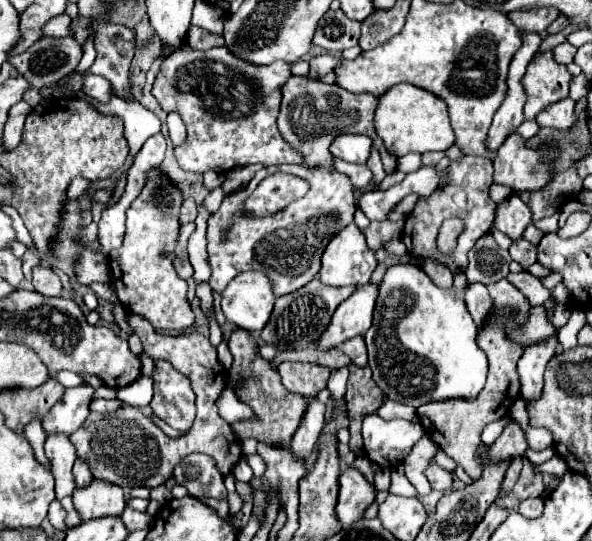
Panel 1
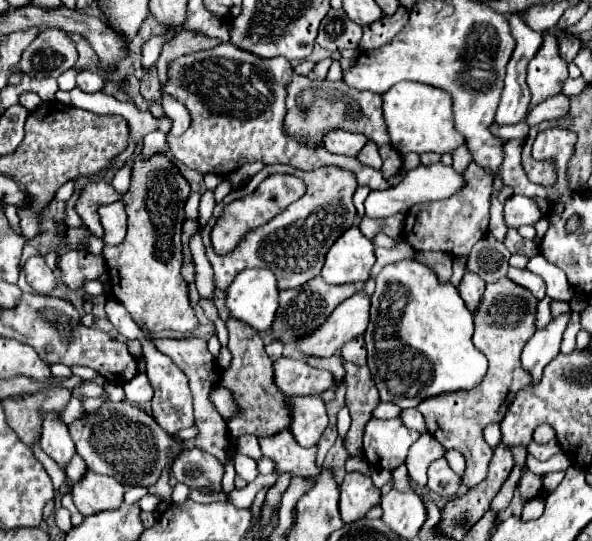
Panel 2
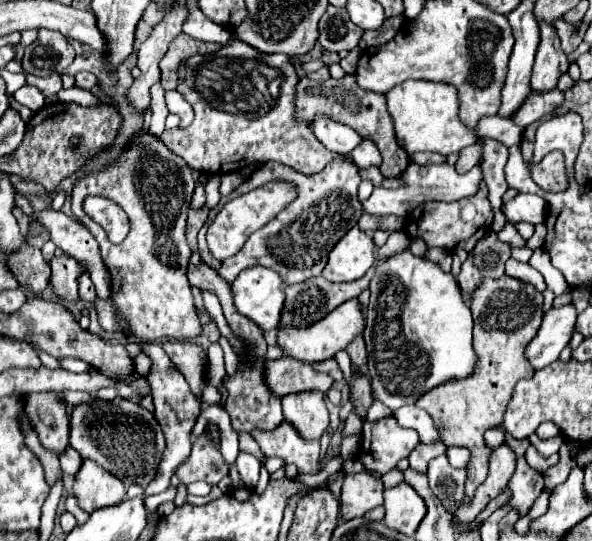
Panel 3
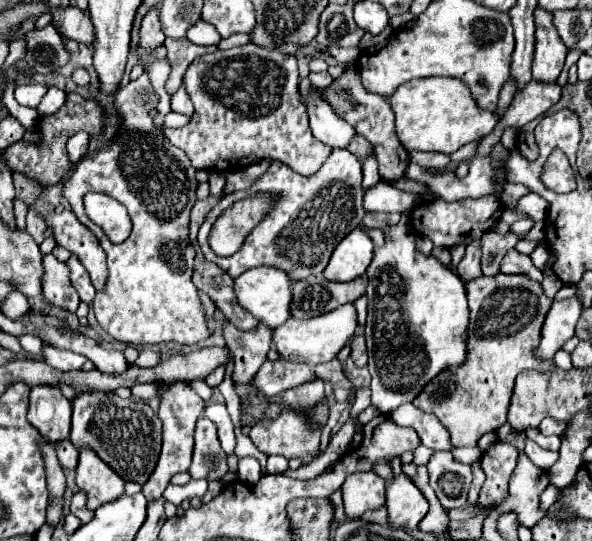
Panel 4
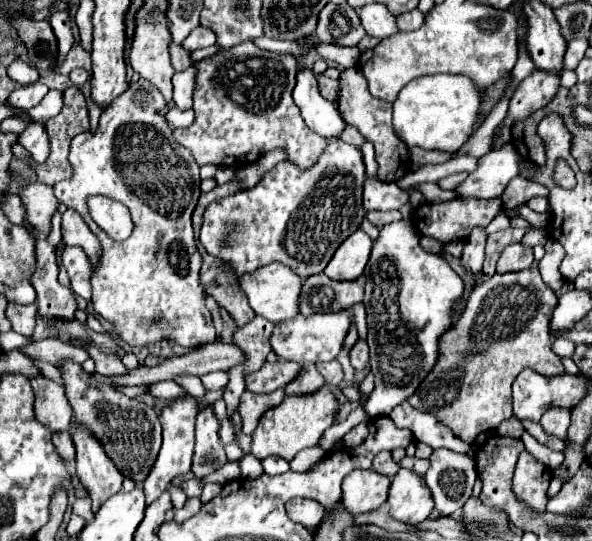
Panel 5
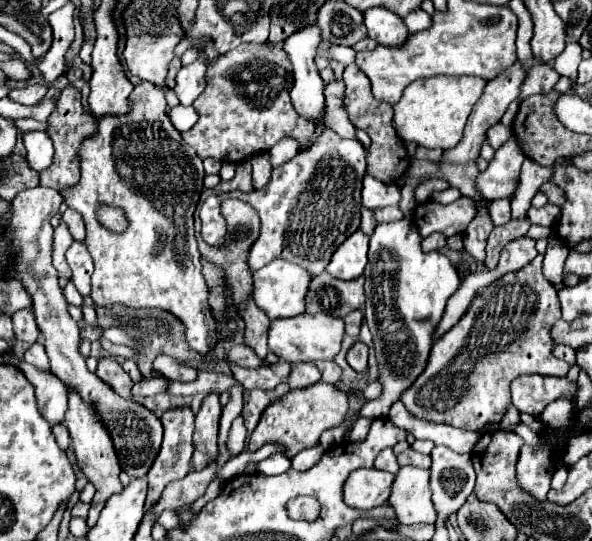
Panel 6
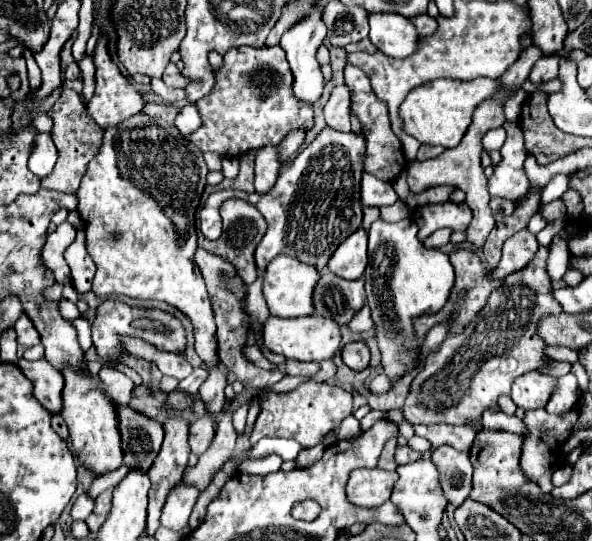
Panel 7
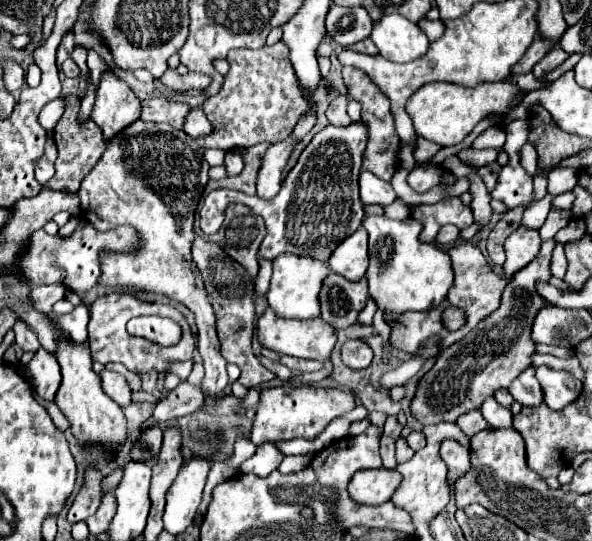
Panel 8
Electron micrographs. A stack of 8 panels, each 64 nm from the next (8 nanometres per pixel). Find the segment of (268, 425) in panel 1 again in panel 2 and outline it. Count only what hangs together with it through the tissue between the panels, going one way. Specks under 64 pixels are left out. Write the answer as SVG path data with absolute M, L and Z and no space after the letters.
M228 318L226 328L230 332L230 342L228 350L232 352L232 362L230 368L224 370L220 384L232 392L232 398L238 406L238 414L232 416L228 422L228 430L238 438L242 434L254 434L254 436L272 436L284 428L290 426L290 410L284 404L284 394L276 388L274 378L272 378L272 360L264 352L264 342L260 334L236 320Z

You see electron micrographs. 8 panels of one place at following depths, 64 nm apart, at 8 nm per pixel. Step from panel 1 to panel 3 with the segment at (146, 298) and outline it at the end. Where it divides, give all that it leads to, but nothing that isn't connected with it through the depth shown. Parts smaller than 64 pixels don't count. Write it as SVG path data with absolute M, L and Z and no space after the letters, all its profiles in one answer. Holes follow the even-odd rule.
M140 130L138 134L134 134L128 142L126 150L120 154L120 158L114 164L110 164L98 172L88 172L74 182L74 188L70 194L72 212L98 240L102 258L110 270L110 280L112 280L110 296L106 300L96 298L98 324L102 326L102 330L124 334L122 328L112 328L112 302L114 302L116 312L128 322L128 332L134 334L136 340L142 340L142 342L156 342L158 338L190 340L190 338L196 338L202 334L202 324L200 324L200 318L198 318L198 312L194 306L192 288L186 278L186 268L188 268L188 260L192 254L192 250L186 242L186 216L190 210L190 200L192 200L194 188L196 188L196 182L194 182L194 176L192 176L192 170L188 168L188 164L184 164L184 160L180 160L180 156L176 156L172 150L168 150L164 146L164 142L158 136L152 136L148 130ZM90 194L114 200L128 214L132 228L130 228L128 238L122 244L112 244L101 226L96 224L90 216L86 216L82 202Z

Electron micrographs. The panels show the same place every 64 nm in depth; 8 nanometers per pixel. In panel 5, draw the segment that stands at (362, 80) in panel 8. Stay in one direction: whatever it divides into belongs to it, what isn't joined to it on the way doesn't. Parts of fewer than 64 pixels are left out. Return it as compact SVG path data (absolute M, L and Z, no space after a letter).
M352 66L352 68L346 68L342 72L342 76L340 76L340 92L338 92L338 110L340 110L342 118L348 124L356 126L360 130L360 134L364 134L374 144L376 162L378 162L378 174L376 174L378 180L396 182L410 170L408 148L394 134L394 128L392 128L392 104L388 104L386 100L374 98L368 92L368 84L366 84L364 74L360 72L360 66Z

